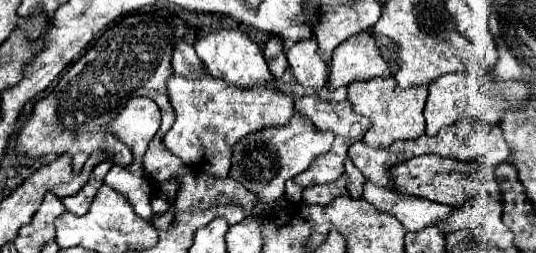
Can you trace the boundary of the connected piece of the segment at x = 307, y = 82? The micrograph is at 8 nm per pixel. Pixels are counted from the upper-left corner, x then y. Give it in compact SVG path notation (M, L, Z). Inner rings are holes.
M314 38L294 44L286 52L286 56L288 56L288 62L290 62L290 70L292 70L294 78L298 80L298 84L312 88L316 92L324 88L324 84L326 84L326 64L318 56L318 44L314 42Z

